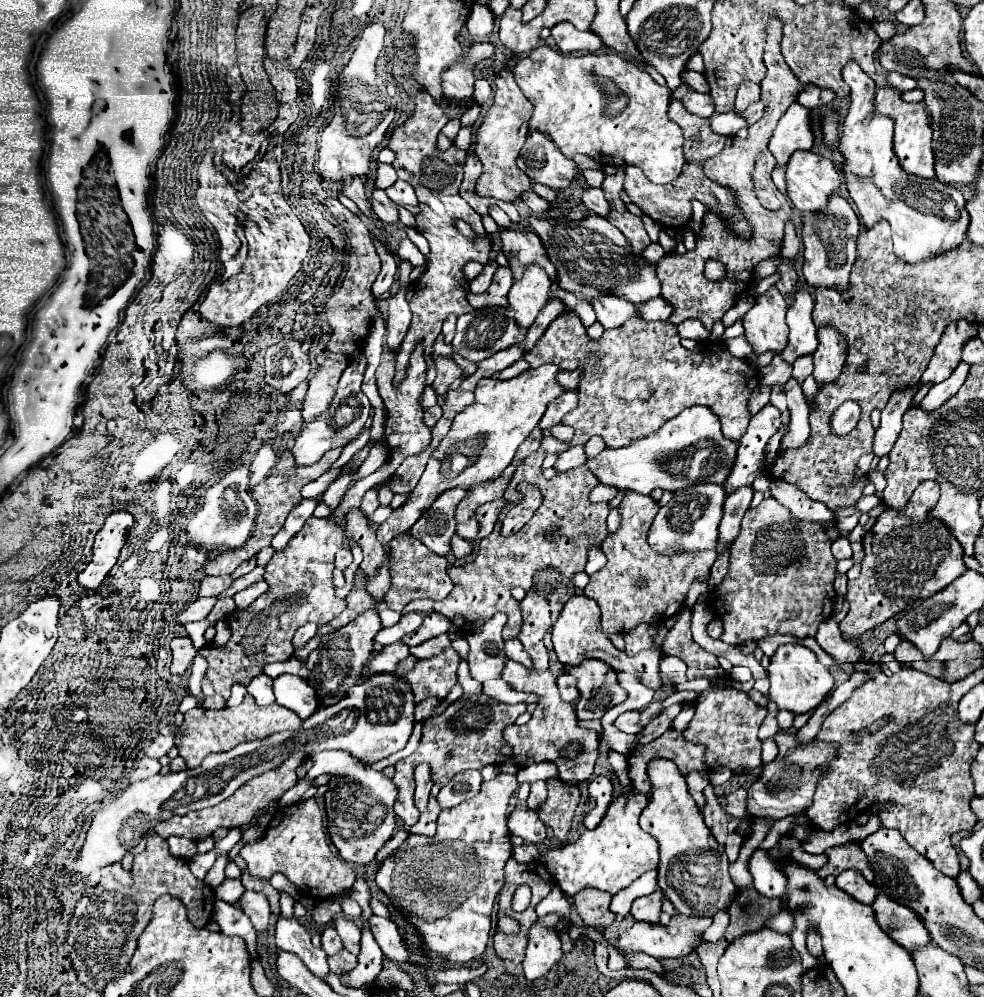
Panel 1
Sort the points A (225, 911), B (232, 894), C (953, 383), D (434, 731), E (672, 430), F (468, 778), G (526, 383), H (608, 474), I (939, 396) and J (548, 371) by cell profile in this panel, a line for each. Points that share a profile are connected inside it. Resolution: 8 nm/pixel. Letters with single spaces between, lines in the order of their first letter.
A
B
C I
D
E H
F
G J

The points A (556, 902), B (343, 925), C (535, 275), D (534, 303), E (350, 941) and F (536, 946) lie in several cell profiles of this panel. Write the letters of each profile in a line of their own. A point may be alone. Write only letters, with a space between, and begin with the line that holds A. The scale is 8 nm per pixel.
A
B E
C D
F

